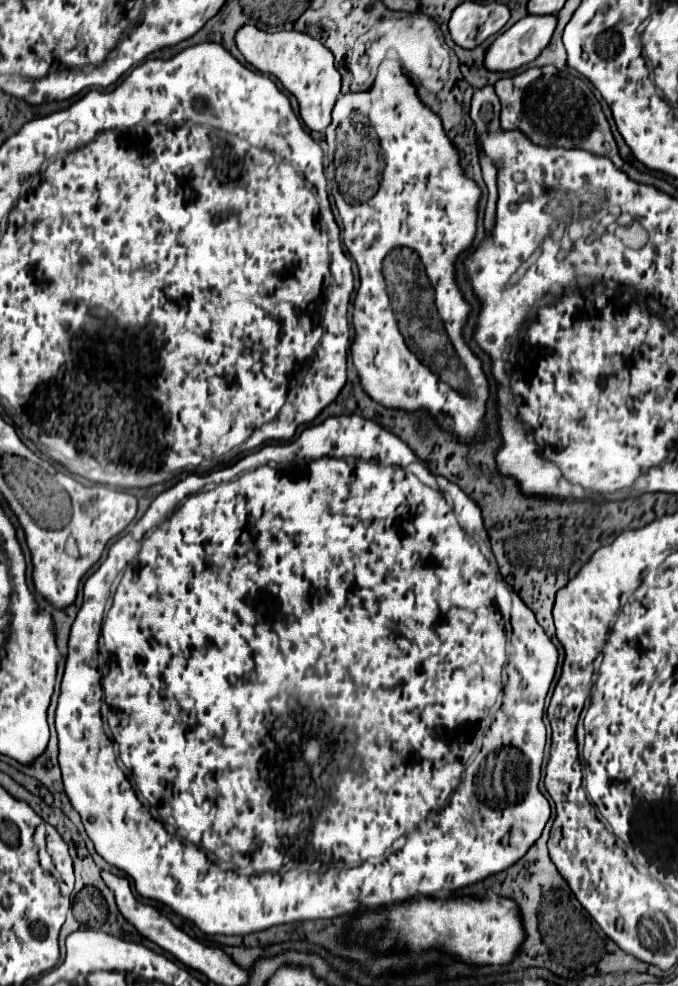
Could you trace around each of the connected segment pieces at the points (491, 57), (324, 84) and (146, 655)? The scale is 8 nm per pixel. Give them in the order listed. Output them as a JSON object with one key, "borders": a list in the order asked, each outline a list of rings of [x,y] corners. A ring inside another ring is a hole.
{"borders":[[[[528,15],[500,33],[486,51],[484,67],[494,71],[516,71],[532,63],[548,45],[556,27],[556,15]]],[[[246,25],[236,33],[236,45],[244,59],[258,71],[280,79],[300,105],[300,117],[310,131],[324,131],[332,123],[332,107],[340,93],[340,73],[334,67],[334,55],[316,39],[298,31],[266,33],[254,25]]],[[[340,415],[340,417],[328,417],[324,423],[320,425],[312,425],[312,427],[306,427],[296,439],[288,441],[288,443],[282,443],[282,445],[266,445],[254,453],[250,453],[248,457],[240,459],[236,465],[232,467],[226,467],[222,471],[214,471],[210,475],[188,475],[184,481],[176,483],[172,489],[160,493],[152,507],[146,511],[146,515],[138,521],[138,525],[134,529],[130,529],[122,539],[118,539],[110,551],[108,551],[108,557],[106,561],[98,567],[98,571],[94,575],[88,577],[86,585],[84,585],[84,603],[78,611],[78,617],[72,625],[72,631],[70,631],[70,643],[68,643],[68,655],[64,669],[64,679],[62,679],[62,691],[60,691],[60,697],[58,697],[58,707],[56,707],[55,713],[55,727],[58,731],[58,749],[60,749],[60,769],[62,769],[62,779],[64,779],[64,789],[66,789],[66,795],[72,803],[72,807],[80,813],[82,817],[82,823],[84,823],[84,829],[90,837],[90,841],[94,843],[96,847],[96,853],[106,861],[110,863],[112,867],[128,873],[132,879],[134,879],[134,885],[136,885],[136,891],[142,895],[142,897],[148,897],[148,899],[154,899],[154,901],[160,901],[168,907],[172,907],[176,913],[184,915],[186,919],[194,921],[204,933],[222,933],[222,935],[246,935],[246,933],[254,933],[254,931],[262,931],[262,929],[268,929],[272,925],[282,925],[282,923],[294,923],[294,921],[308,921],[308,919],[332,919],[332,917],[338,917],[338,915],[344,915],[344,913],[352,913],[352,909],[356,911],[356,907],[360,905],[376,905],[376,903],[392,903],[392,901],[402,901],[406,897],[412,897],[412,895],[420,895],[420,893],[426,893],[426,895],[436,895],[440,891],[454,891],[454,889],[462,889],[470,883],[476,883],[476,881],[482,881],[494,873],[500,873],[504,869],[508,869],[510,865],[514,865],[536,841],[538,837],[542,835],[542,829],[544,825],[548,823],[550,819],[550,803],[548,799],[540,793],[538,789],[538,783],[540,783],[540,769],[542,769],[542,757],[544,757],[544,747],[546,747],[546,725],[542,721],[544,717],[544,699],[546,699],[546,693],[550,689],[550,683],[554,679],[554,673],[556,673],[556,665],[558,665],[558,649],[554,647],[554,643],[550,641],[550,637],[544,633],[544,629],[540,629],[534,613],[524,605],[524,601],[514,593],[512,595],[512,617],[510,617],[510,627],[512,627],[512,647],[510,647],[510,657],[508,657],[508,667],[506,667],[506,673],[508,673],[508,681],[504,685],[504,705],[502,705],[502,711],[498,711],[498,719],[500,719],[500,713],[504,719],[508,719],[506,723],[500,721],[500,725],[504,725],[504,731],[496,727],[496,715],[492,715],[492,719],[484,719],[490,711],[490,695],[498,695],[500,691],[500,684],[502,688],[502,667],[504,667],[504,657],[506,657],[506,621],[504,617],[498,613],[498,605],[496,605],[496,575],[490,571],[490,565],[488,565],[488,559],[482,555],[476,539],[474,539],[474,533],[478,533],[482,529],[482,517],[480,517],[480,509],[478,505],[466,497],[466,493],[446,481],[444,477],[438,477],[438,487],[440,489],[432,489],[428,485],[424,485],[418,477],[414,477],[412,473],[408,473],[404,467],[408,467],[412,461],[416,461],[418,457],[412,453],[412,449],[400,439],[396,437],[394,433],[386,431],[384,427],[380,427],[378,423],[374,421],[368,421],[360,415]],[[152,527],[154,533],[150,537],[144,539],[144,535],[150,531]],[[124,569],[124,575],[122,575],[122,581],[116,589],[116,595],[114,595],[114,603],[106,615],[106,621],[104,621],[104,627],[102,627],[102,619],[104,619],[104,609],[106,609],[106,601],[110,597],[110,587],[112,587],[112,581],[116,579],[116,575]],[[104,693],[104,699],[110,707],[110,717],[108,717],[108,723],[110,723],[110,731],[112,731],[112,737],[114,741],[118,743],[120,747],[120,759],[124,763],[124,771],[130,773],[142,793],[142,797],[148,801],[148,803],[160,803],[156,805],[160,817],[164,823],[172,825],[176,829],[176,835],[170,835],[164,827],[164,823],[160,819],[156,819],[152,813],[150,813],[150,807],[144,805],[132,783],[128,781],[126,773],[116,765],[116,753],[114,753],[114,745],[110,745],[110,739],[108,735],[103,731],[102,717],[100,717],[100,707],[102,704],[102,698]],[[478,731],[482,733],[482,749],[480,753],[476,753],[474,761],[468,765],[468,775],[462,777],[464,773],[464,765],[468,763],[468,759],[472,757],[472,753],[476,751],[476,745],[478,745]],[[406,835],[406,845],[398,851],[398,853],[390,853],[386,855],[384,859],[380,861],[368,861],[372,857],[382,857],[384,851],[388,847],[392,847],[392,843]],[[240,867],[252,867],[256,873],[251,875],[245,874],[247,871],[239,871]]]]}

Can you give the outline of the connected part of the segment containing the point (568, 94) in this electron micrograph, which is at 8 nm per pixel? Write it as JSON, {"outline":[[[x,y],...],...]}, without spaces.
{"outline":[[[544,65],[544,67],[526,69],[516,77],[504,77],[494,87],[502,103],[502,115],[500,115],[502,129],[510,129],[510,131],[520,129],[526,135],[530,135],[530,139],[538,145],[578,147],[596,155],[606,155],[614,161],[616,167],[626,171],[634,181],[662,185],[652,175],[640,173],[636,167],[632,167],[618,155],[618,147],[612,137],[610,125],[602,113],[598,99],[590,91],[586,79],[566,71],[558,71],[554,65]]]}

